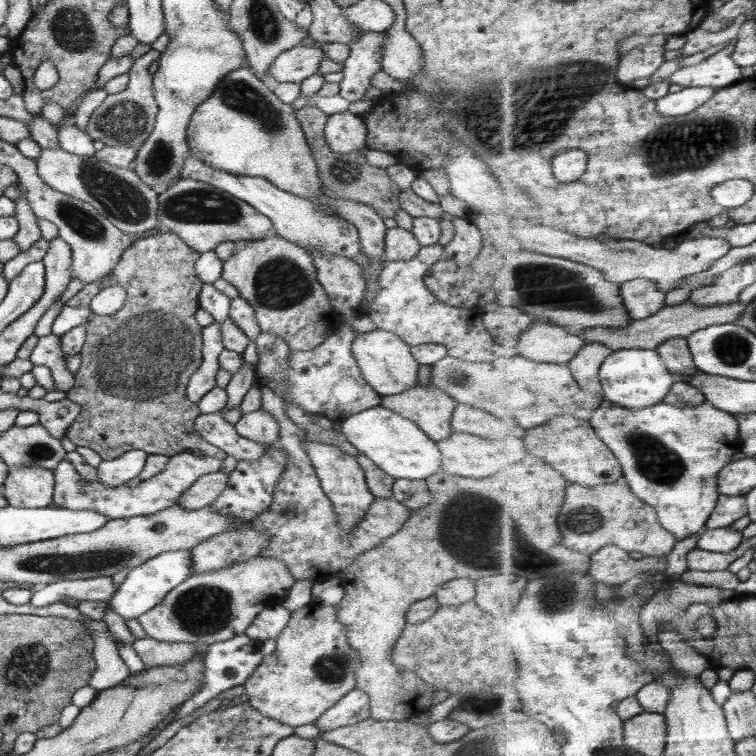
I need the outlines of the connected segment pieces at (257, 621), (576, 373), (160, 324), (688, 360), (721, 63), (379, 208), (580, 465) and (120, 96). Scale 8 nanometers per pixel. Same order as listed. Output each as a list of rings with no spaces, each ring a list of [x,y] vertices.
[[[278,604],[262,609],[254,618],[252,625],[248,626],[246,637],[259,643],[276,640],[288,625],[291,615],[290,611]]]
[[[590,342],[578,356],[571,360],[573,376],[585,391],[604,395],[604,383],[601,379],[603,364],[615,353],[615,349],[601,342]]]
[[[160,231],[157,234],[136,239],[130,247],[123,250],[122,256],[116,263],[116,266],[108,273],[104,279],[99,282],[91,283],[82,288],[74,297],[67,300],[66,304],[74,308],[80,308],[84,306],[90,306],[91,300],[94,296],[111,285],[122,286],[126,290],[126,299],[124,306],[116,313],[109,314],[108,316],[100,316],[95,312],[89,316],[89,319],[85,323],[85,343],[80,352],[81,366],[75,373],[75,383],[73,387],[68,390],[66,396],[80,405],[80,412],[72,426],[68,428],[65,436],[68,440],[71,440],[76,446],[85,446],[86,448],[92,448],[95,450],[103,460],[112,460],[123,455],[130,449],[138,449],[147,452],[148,454],[163,454],[164,456],[174,456],[176,453],[190,451],[194,448],[201,450],[205,455],[213,456],[214,458],[223,461],[227,457],[227,452],[224,452],[221,448],[206,442],[198,432],[196,432],[196,420],[201,415],[200,409],[197,404],[190,402],[186,396],[186,389],[189,378],[196,372],[196,369],[202,362],[201,348],[203,340],[201,337],[201,326],[195,319],[195,312],[199,309],[199,293],[202,289],[202,282],[196,276],[195,262],[199,257],[199,253],[192,250],[177,234],[173,232]]]
[[[687,337],[667,340],[657,348],[657,351],[667,361],[668,368],[684,378],[702,373],[699,365],[695,363],[695,356],[691,351]]]
[[[738,39],[730,41],[729,45],[718,54],[711,56],[698,66],[681,68],[673,74],[673,84],[684,87],[714,87],[726,88],[744,80],[743,70],[734,66],[732,52],[738,44]]]
[[[308,104],[308,106],[295,110],[294,114],[305,134],[312,158],[316,162],[318,176],[323,189],[328,190],[336,197],[348,198],[364,203],[372,207],[376,211],[376,214],[383,219],[395,219],[396,214],[401,210],[399,200],[401,190],[390,180],[386,170],[374,167],[368,163],[368,159],[364,157],[361,151],[355,151],[350,154],[341,154],[332,151],[323,133],[329,115],[322,112],[319,108]]]
[[[566,413],[552,419],[551,423],[528,430],[524,442],[528,444],[530,454],[548,460],[556,470],[564,473],[570,483],[599,487],[618,483],[625,476],[622,461],[596,432],[589,420],[574,418]]]
[[[150,49],[137,58],[127,72],[127,87],[122,92],[107,95],[104,102],[90,115],[85,131],[93,141],[100,140],[108,146],[132,146],[136,151],[141,148],[150,136],[158,114],[159,106],[153,95],[153,74],[150,74],[148,67],[154,60],[158,61],[160,55],[160,51]]]

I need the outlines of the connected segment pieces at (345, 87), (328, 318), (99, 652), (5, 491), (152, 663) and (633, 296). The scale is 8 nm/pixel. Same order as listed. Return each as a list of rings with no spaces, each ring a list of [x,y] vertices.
[[[368,32],[364,33],[353,41],[349,42],[350,54],[343,63],[345,68],[343,77],[339,82],[339,95],[350,102],[358,102],[362,98],[367,97],[367,90],[371,87],[370,78],[374,73],[374,69],[377,68],[377,63],[381,58],[381,46],[385,39],[385,32]]]
[[[273,233],[244,245],[238,243],[236,253],[223,262],[221,278],[232,284],[238,290],[239,297],[252,306],[261,332],[282,337],[291,350],[308,352],[322,344],[342,323],[340,314],[334,310],[324,288],[316,279],[316,269],[306,249]]]
[[[103,621],[88,622],[88,626],[94,633],[93,660],[97,668],[89,676],[87,684],[97,692],[120,687],[131,673],[118,654],[116,643],[110,638]]]
[[[11,466],[1,493],[16,508],[46,508],[53,502],[53,470],[41,466]]]
[[[151,637],[134,643],[136,655],[150,668],[184,664],[198,656],[198,646],[188,642],[160,641]]]
[[[637,279],[623,285],[622,297],[625,298],[633,320],[650,318],[666,308],[667,296],[656,280]]]

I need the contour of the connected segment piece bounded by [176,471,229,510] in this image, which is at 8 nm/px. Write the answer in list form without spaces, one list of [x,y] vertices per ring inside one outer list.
[[[222,471],[200,476],[177,500],[178,506],[188,510],[198,510],[211,506],[213,500],[226,488],[229,474]]]

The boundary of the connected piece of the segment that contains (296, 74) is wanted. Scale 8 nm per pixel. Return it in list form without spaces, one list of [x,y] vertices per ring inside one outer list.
[[[315,41],[314,45],[298,46],[281,52],[274,62],[271,62],[269,76],[280,82],[301,83],[305,78],[318,73],[319,62],[327,56],[321,44]]]

